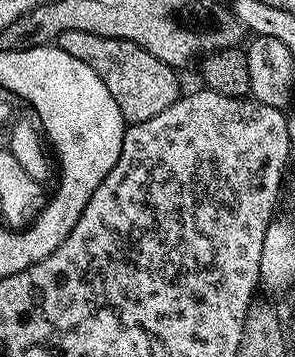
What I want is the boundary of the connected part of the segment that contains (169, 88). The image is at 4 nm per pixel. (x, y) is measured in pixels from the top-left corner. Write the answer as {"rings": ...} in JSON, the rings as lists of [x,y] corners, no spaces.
{"rings":[[[72,30],[63,32],[57,38],[55,45],[63,52],[67,52],[67,56],[75,56],[75,60],[83,60],[83,64],[87,64],[87,68],[91,68],[95,76],[103,80],[103,84],[107,84],[107,92],[111,92],[115,104],[119,104],[119,112],[125,118],[126,123],[142,122],[151,120],[151,116],[159,116],[159,112],[163,112],[163,108],[171,108],[171,104],[175,104],[182,93],[181,86],[177,83],[178,71],[163,60],[151,56],[151,52],[139,48],[134,42],[107,36],[95,36],[95,32]]]}

